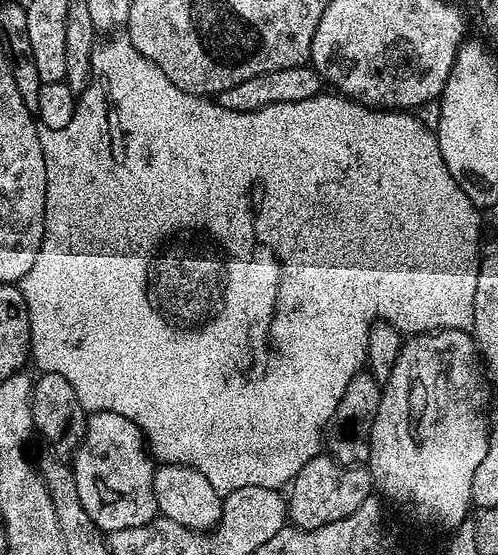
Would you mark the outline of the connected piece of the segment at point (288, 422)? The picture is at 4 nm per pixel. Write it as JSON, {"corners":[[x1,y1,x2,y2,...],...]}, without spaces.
{"corners":[[116,35,104,39,92,50,91,81,79,94,78,104,74,111,74,119,61,129,40,129,42,155,46,159,46,207,44,208,44,238,38,251,38,259,34,259,34,267,26,271,26,275,18,283,20,293,26,299,28,318,30,319,30,350,31,364,37,365,40,373,57,373,74,387,74,395,78,395,78,403,89,414,98,411,112,411,118,415,126,415,144,432,144,440,151,456,157,462,169,465,185,465,198,475,206,475,210,487,221,495,238,491,238,487,266,487,267,489,283,490,310,463,310,459,321,456,322,446,326,441,326,430,333,424,336,408,350,383,350,379,365,368,367,355,367,333,376,321,388,321,404,335,434,333,437,329,471,330,474,323,474,290,478,287,480,274,480,217,481,210,454,183,454,175,446,171,446,159,442,159,442,151,438,151,438,139,431,128,428,129,412,117,408,111,383,111,361,105,332,91,322,91,317,97,302,99,299,103,274,103,270,107,262,107,258,111,226,111,219,103,203,97,195,97,192,93,182,91,158,71,146,55,142,55,133,47,127,36]]}

